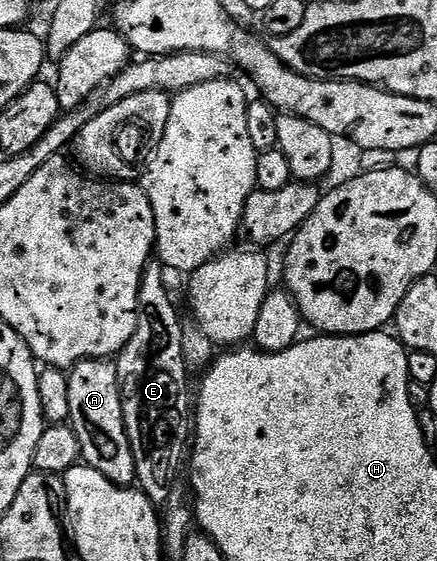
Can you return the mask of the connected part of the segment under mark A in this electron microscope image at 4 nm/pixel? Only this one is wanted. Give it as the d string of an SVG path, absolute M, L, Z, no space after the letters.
M86 358L71 366L68 371L68 408L70 409L69 426L80 440L81 461L96 468L112 484L133 487L136 482L136 460L132 460L132 444L128 444L128 432L124 428L122 411L122 389L118 383L118 367L113 361L104 358Z

